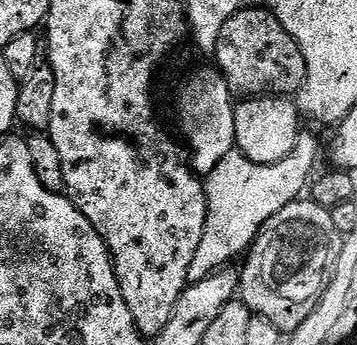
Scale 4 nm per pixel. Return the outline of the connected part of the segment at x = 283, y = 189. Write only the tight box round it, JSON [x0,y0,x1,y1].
[188,133,319,282]

